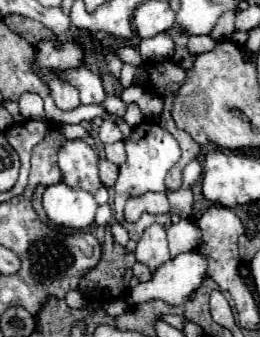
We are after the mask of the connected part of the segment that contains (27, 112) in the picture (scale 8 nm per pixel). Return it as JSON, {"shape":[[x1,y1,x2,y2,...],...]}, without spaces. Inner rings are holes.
{"shape":[[24,93,18,103,20,103,20,113,26,119,42,119,42,121,46,119,40,95,36,95,36,93]]}

